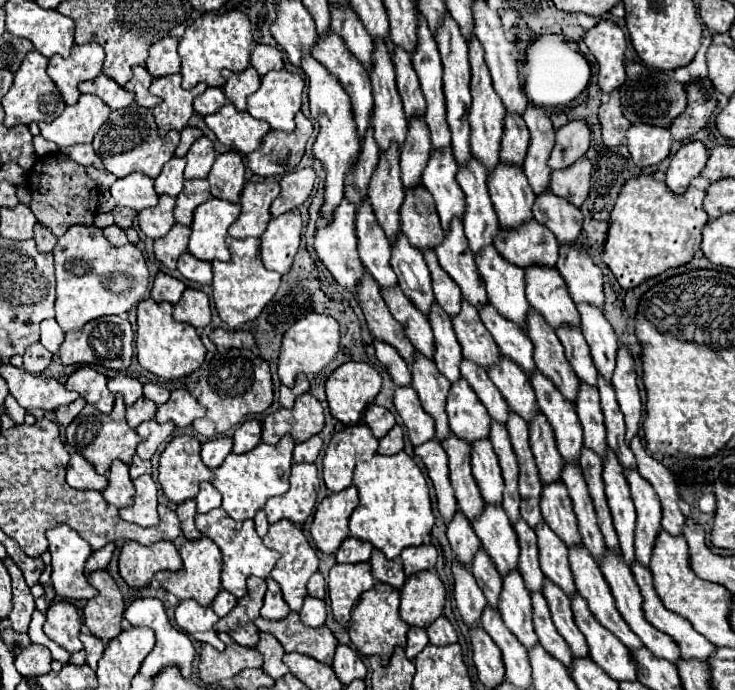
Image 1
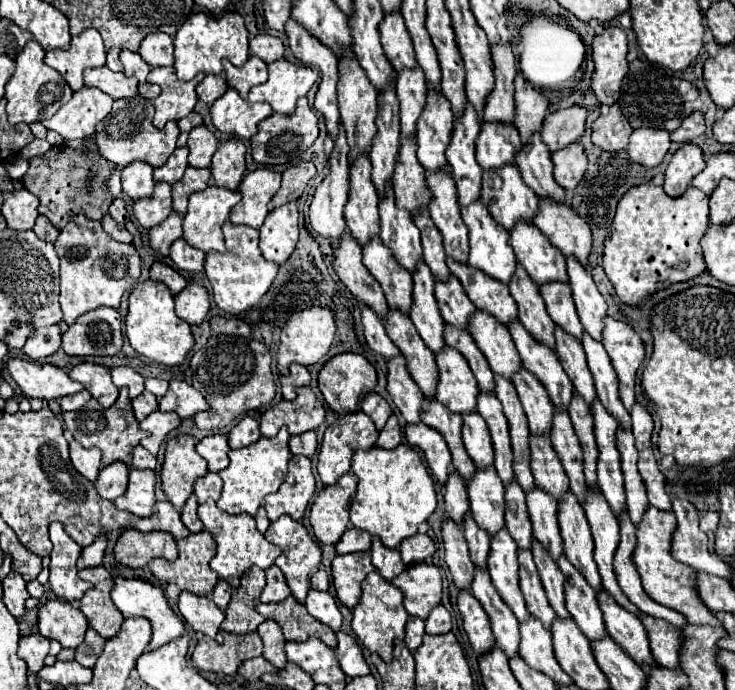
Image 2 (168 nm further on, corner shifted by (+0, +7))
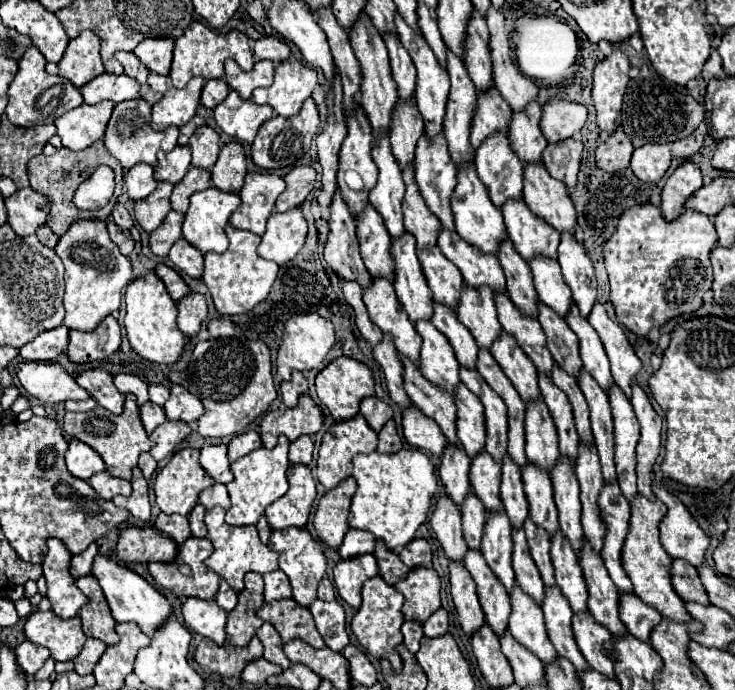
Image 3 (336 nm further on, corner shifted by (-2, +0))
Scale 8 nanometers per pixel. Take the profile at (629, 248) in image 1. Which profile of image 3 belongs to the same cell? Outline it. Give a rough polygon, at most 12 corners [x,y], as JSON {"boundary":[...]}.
{"boundary":[[624,211],[604,243],[616,319],[638,337],[704,305],[710,217]]}

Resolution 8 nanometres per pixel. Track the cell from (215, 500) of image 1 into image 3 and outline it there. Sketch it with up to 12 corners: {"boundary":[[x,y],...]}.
{"boundary":[[216,485],[200,493],[200,503],[208,511],[216,505],[230,509],[226,485]]}

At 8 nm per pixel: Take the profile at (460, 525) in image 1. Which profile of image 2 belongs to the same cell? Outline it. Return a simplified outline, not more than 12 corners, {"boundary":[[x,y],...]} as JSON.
{"boundary":[[450,470],[446,514],[462,526],[468,506],[464,480]]}

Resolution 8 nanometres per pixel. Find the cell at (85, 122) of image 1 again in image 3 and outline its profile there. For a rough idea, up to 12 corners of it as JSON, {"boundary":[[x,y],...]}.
{"boundary":[[112,101],[82,103],[58,117],[62,145],[82,151],[102,139]]}

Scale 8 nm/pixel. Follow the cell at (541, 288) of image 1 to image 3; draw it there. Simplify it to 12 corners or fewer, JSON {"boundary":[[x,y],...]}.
{"boundary":[[524,199],[502,205],[508,237],[526,261],[556,259],[560,233]]}

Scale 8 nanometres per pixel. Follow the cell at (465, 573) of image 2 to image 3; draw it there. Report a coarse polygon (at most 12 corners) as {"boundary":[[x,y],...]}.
{"boundary":[[442,493],[430,525],[446,557],[462,561],[468,551],[460,509]]}

